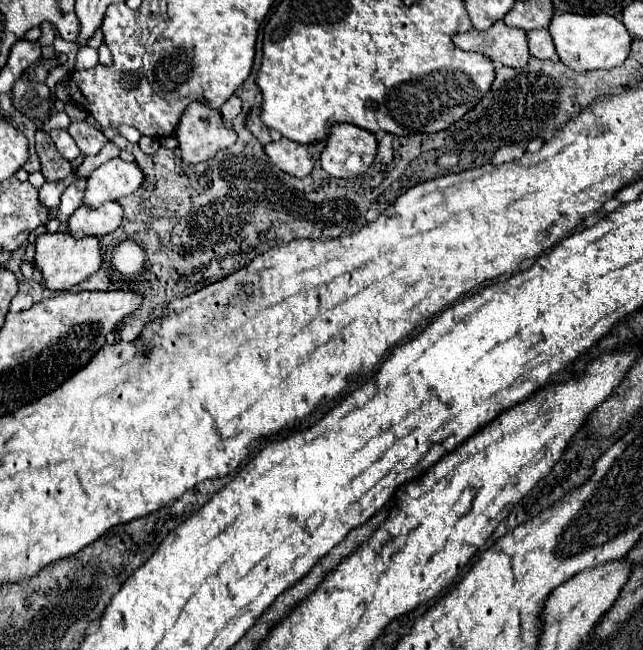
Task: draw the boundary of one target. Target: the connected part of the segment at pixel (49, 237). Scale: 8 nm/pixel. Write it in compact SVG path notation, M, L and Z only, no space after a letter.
M57 231L57 233L39 235L35 247L37 253L33 263L41 271L45 287L51 291L67 291L85 281L87 277L91 277L101 267L101 247L95 237L73 239L67 231Z

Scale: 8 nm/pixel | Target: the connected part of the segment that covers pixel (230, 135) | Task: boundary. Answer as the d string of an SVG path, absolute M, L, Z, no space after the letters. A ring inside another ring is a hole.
M189 103L175 137L179 141L181 161L195 165L211 159L217 151L231 147L237 133L223 123L217 109L209 109L203 103Z

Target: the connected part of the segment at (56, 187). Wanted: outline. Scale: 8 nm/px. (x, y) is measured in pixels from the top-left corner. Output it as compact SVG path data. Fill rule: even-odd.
M71 173L67 179L57 181L57 183L45 183L39 191L39 203L47 209L57 209L59 207L59 199L63 195L63 191L75 181L75 175Z

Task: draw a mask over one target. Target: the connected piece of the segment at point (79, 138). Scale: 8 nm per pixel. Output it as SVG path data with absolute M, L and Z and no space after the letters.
M71 121L67 131L75 139L75 143L83 155L97 155L101 151L101 147L107 143L103 133L99 133L95 127L81 123L81 121Z

